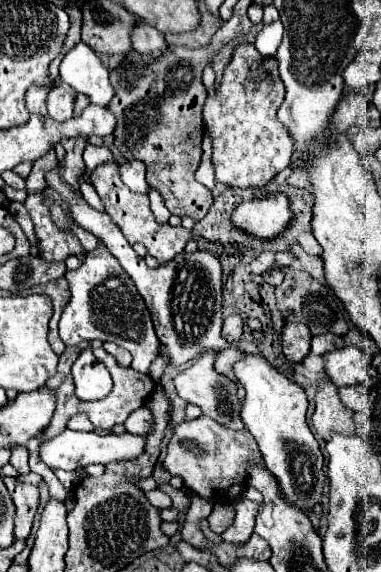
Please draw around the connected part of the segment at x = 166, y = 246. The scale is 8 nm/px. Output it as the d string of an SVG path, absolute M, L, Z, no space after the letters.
M113 162L99 164L91 172L91 184L97 190L103 206L105 206L105 212L111 216L111 220L115 222L115 226L121 228L121 232L127 238L127 242L129 244L135 244L135 242L145 244L149 256L157 258L161 264L171 262L171 258L175 258L175 254L181 254L183 248L185 248L185 244L191 240L191 232L185 230L183 226L173 228L169 224L157 224L153 220L153 214L151 214L151 208L149 208L149 198L131 192L123 184L123 180L119 176L119 166L117 164L113 164Z

